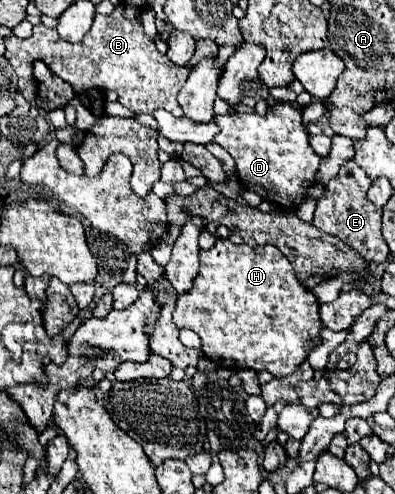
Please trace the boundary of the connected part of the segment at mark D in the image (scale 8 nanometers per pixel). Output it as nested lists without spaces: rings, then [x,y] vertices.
[[[275,102],[269,106],[267,116],[225,114],[215,116],[215,122],[221,128],[217,142],[233,156],[243,188],[257,192],[263,200],[283,210],[297,210],[307,198],[307,190],[315,182],[321,164],[321,156],[309,146],[309,136],[301,124],[301,112],[289,102]]]

